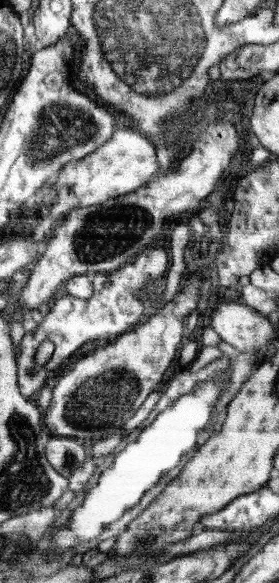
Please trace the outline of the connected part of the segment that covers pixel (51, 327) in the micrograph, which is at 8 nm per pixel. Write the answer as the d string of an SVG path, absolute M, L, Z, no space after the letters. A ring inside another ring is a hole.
M156 245L156 249L146 249L136 259L133 259L132 263L126 263L114 272L106 272L105 277L102 272L92 275L93 295L89 299L78 299L66 294L56 299L36 330L32 333L26 332L16 348L16 355L19 359L19 389L24 396L29 398L38 394L39 390L44 387L44 379L48 377L48 373L58 369L84 343L100 341L100 339L107 339L111 343L116 337L136 329L144 313L144 306L140 304L142 299L138 295L150 281L160 279L166 273L168 265L170 265L168 251ZM104 281L108 283L108 288L104 288ZM45 340L52 341L55 349L44 365L38 365L35 355L38 346Z

